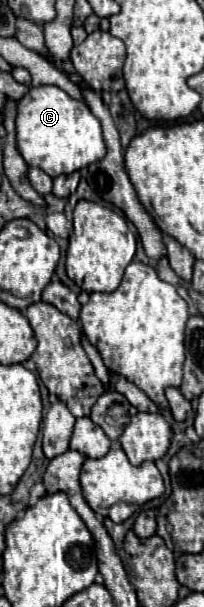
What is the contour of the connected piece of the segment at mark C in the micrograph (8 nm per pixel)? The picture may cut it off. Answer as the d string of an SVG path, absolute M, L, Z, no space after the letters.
M53 85L29 87L29 91L17 101L17 149L29 167L41 167L49 177L79 171L105 157L105 141L101 135L99 119L83 101L69 97L65 91Z

